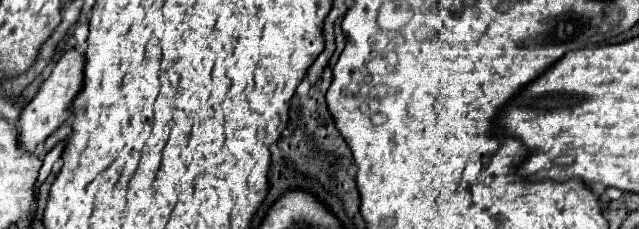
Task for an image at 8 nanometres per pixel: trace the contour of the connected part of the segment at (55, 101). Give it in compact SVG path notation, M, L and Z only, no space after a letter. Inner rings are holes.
M71 48L67 50L61 60L57 62L57 66L53 68L51 76L41 84L37 96L31 100L31 104L23 110L23 116L19 120L19 140L21 146L29 152L35 150L35 146L39 142L43 142L51 132L55 132L67 118L71 118L71 104L77 98L77 94L83 88L83 64L85 64L85 56L77 50Z

